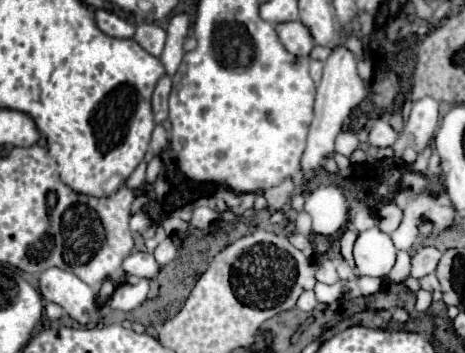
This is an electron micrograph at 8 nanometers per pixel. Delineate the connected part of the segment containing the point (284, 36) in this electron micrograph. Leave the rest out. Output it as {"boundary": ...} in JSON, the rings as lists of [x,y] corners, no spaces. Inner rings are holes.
{"boundary":[[[290,21],[290,23],[278,23],[276,25],[276,35],[280,43],[286,47],[286,51],[294,55],[304,55],[308,57],[314,41],[310,37],[310,31],[300,23],[300,21]]]}

